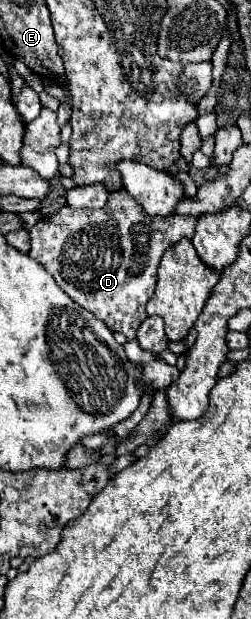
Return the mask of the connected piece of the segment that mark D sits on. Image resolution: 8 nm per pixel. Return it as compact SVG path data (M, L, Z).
M117 190L109 196L109 202L101 210L89 208L69 208L67 204L59 208L53 216L41 218L31 230L31 250L29 256L37 260L55 278L57 286L71 296L77 304L91 310L101 318L113 332L123 332L127 340L133 340L137 328L147 318L145 306L155 292L157 266L163 252L179 242L181 238L191 238L197 218L193 216L149 216L125 190Z

